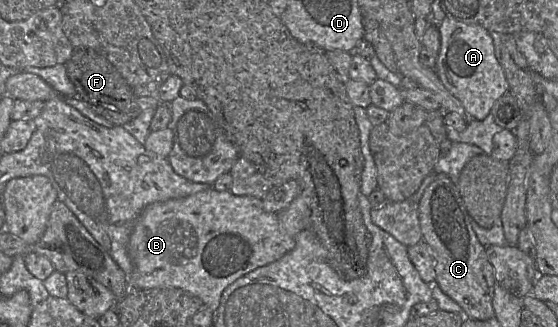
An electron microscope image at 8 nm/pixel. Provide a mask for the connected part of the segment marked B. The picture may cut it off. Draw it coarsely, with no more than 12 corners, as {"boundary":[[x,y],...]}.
{"boundary":[[262,199],[147,205],[128,291],[223,291],[295,246]]}

